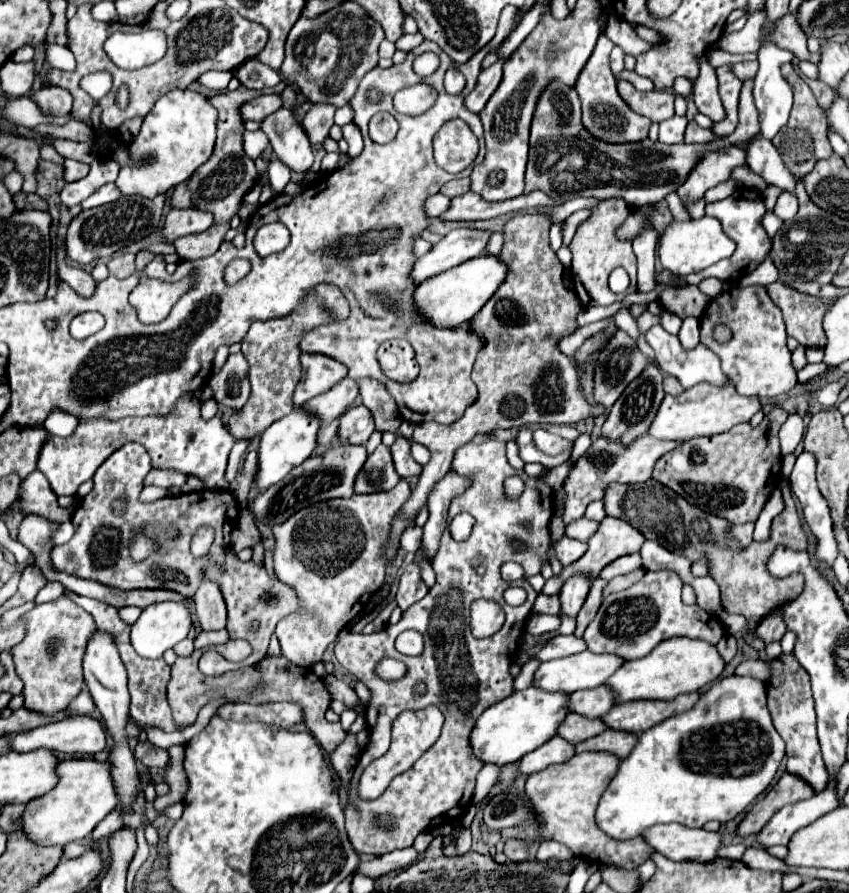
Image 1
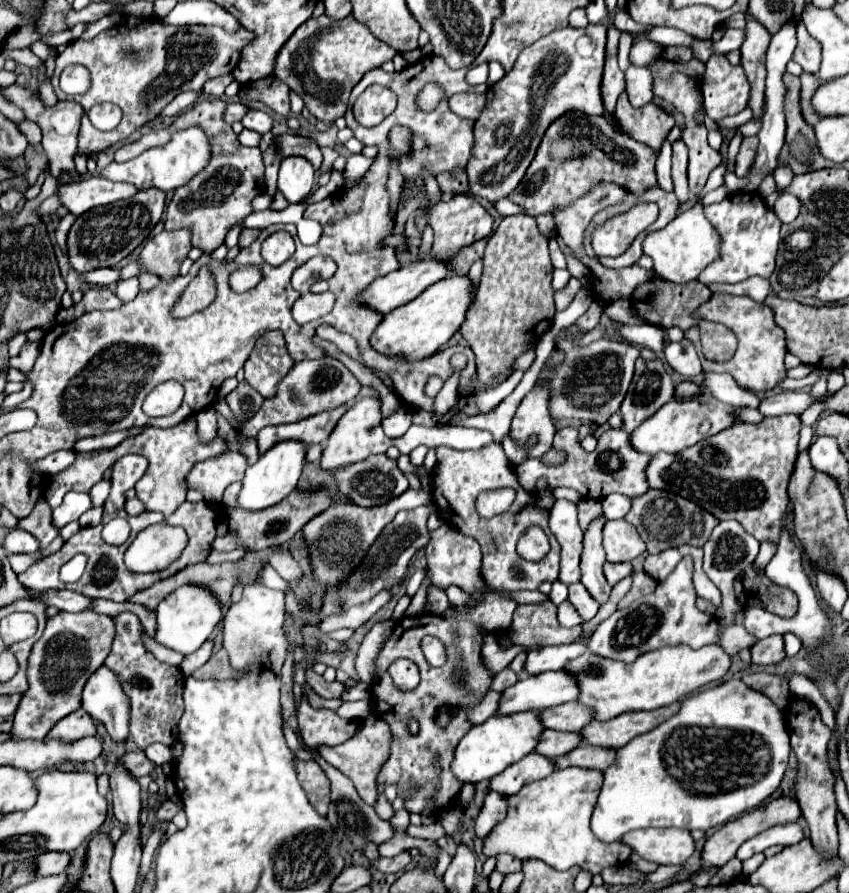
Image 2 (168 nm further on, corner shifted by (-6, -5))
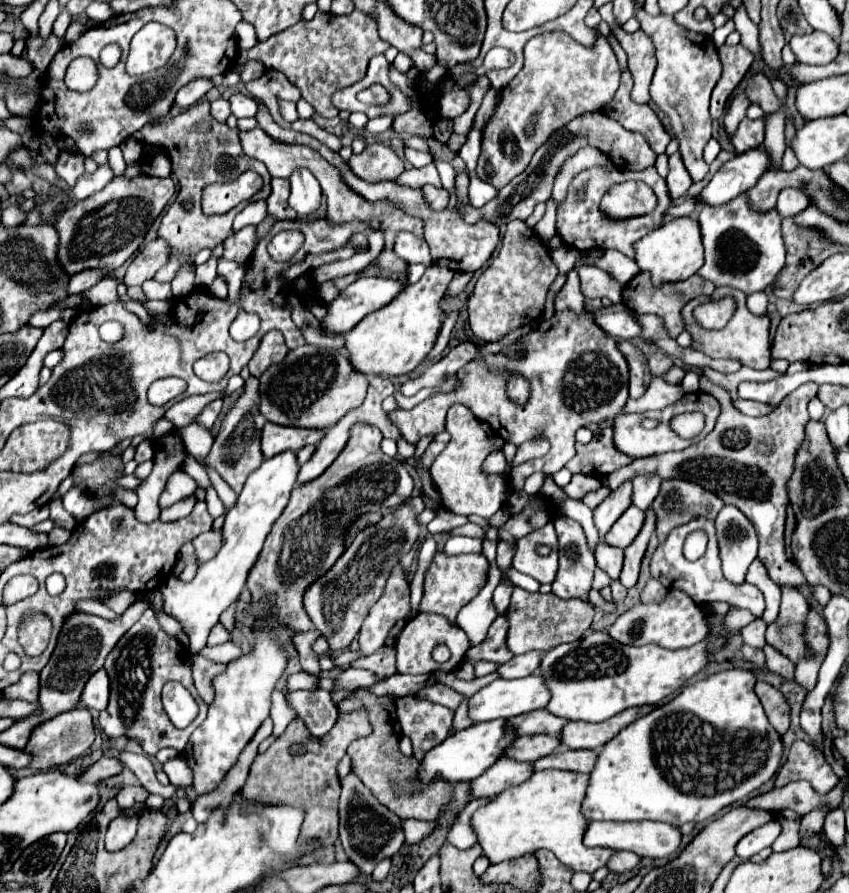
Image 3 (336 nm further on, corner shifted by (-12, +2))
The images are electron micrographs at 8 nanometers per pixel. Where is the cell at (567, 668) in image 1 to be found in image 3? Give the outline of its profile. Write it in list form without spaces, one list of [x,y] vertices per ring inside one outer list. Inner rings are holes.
[[[528,675],[528,677],[512,679],[512,681],[496,679],[468,699],[468,717],[472,723],[510,719],[510,717],[516,717],[522,713],[530,713],[534,709],[542,709],[542,707],[546,707],[548,701],[550,701],[550,693],[546,691],[546,687],[542,687],[542,679],[538,679],[538,675]]]

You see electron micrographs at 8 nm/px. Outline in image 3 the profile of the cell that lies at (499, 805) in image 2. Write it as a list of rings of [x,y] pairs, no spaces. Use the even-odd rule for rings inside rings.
[[[468,803],[454,819],[448,835],[446,835],[446,841],[452,843],[454,847],[458,849],[470,849],[474,845],[474,831],[470,831],[470,815],[482,807],[482,803]]]

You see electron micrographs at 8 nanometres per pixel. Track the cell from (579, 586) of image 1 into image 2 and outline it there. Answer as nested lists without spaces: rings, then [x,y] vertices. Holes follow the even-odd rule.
[[[604,518],[594,520],[592,528],[588,528],[588,532],[584,534],[584,552],[582,552],[582,562],[580,562],[580,572],[582,572],[580,582],[598,604],[604,604],[610,594],[610,586],[602,572],[602,564],[606,562],[604,548],[602,548],[604,522],[606,522]]]

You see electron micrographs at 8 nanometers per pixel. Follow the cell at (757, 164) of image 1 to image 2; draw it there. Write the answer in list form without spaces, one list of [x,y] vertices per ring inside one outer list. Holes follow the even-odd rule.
[[[750,136],[742,140],[740,152],[736,156],[736,176],[746,178],[752,172],[754,160],[756,160],[756,150],[758,150],[758,138]]]

